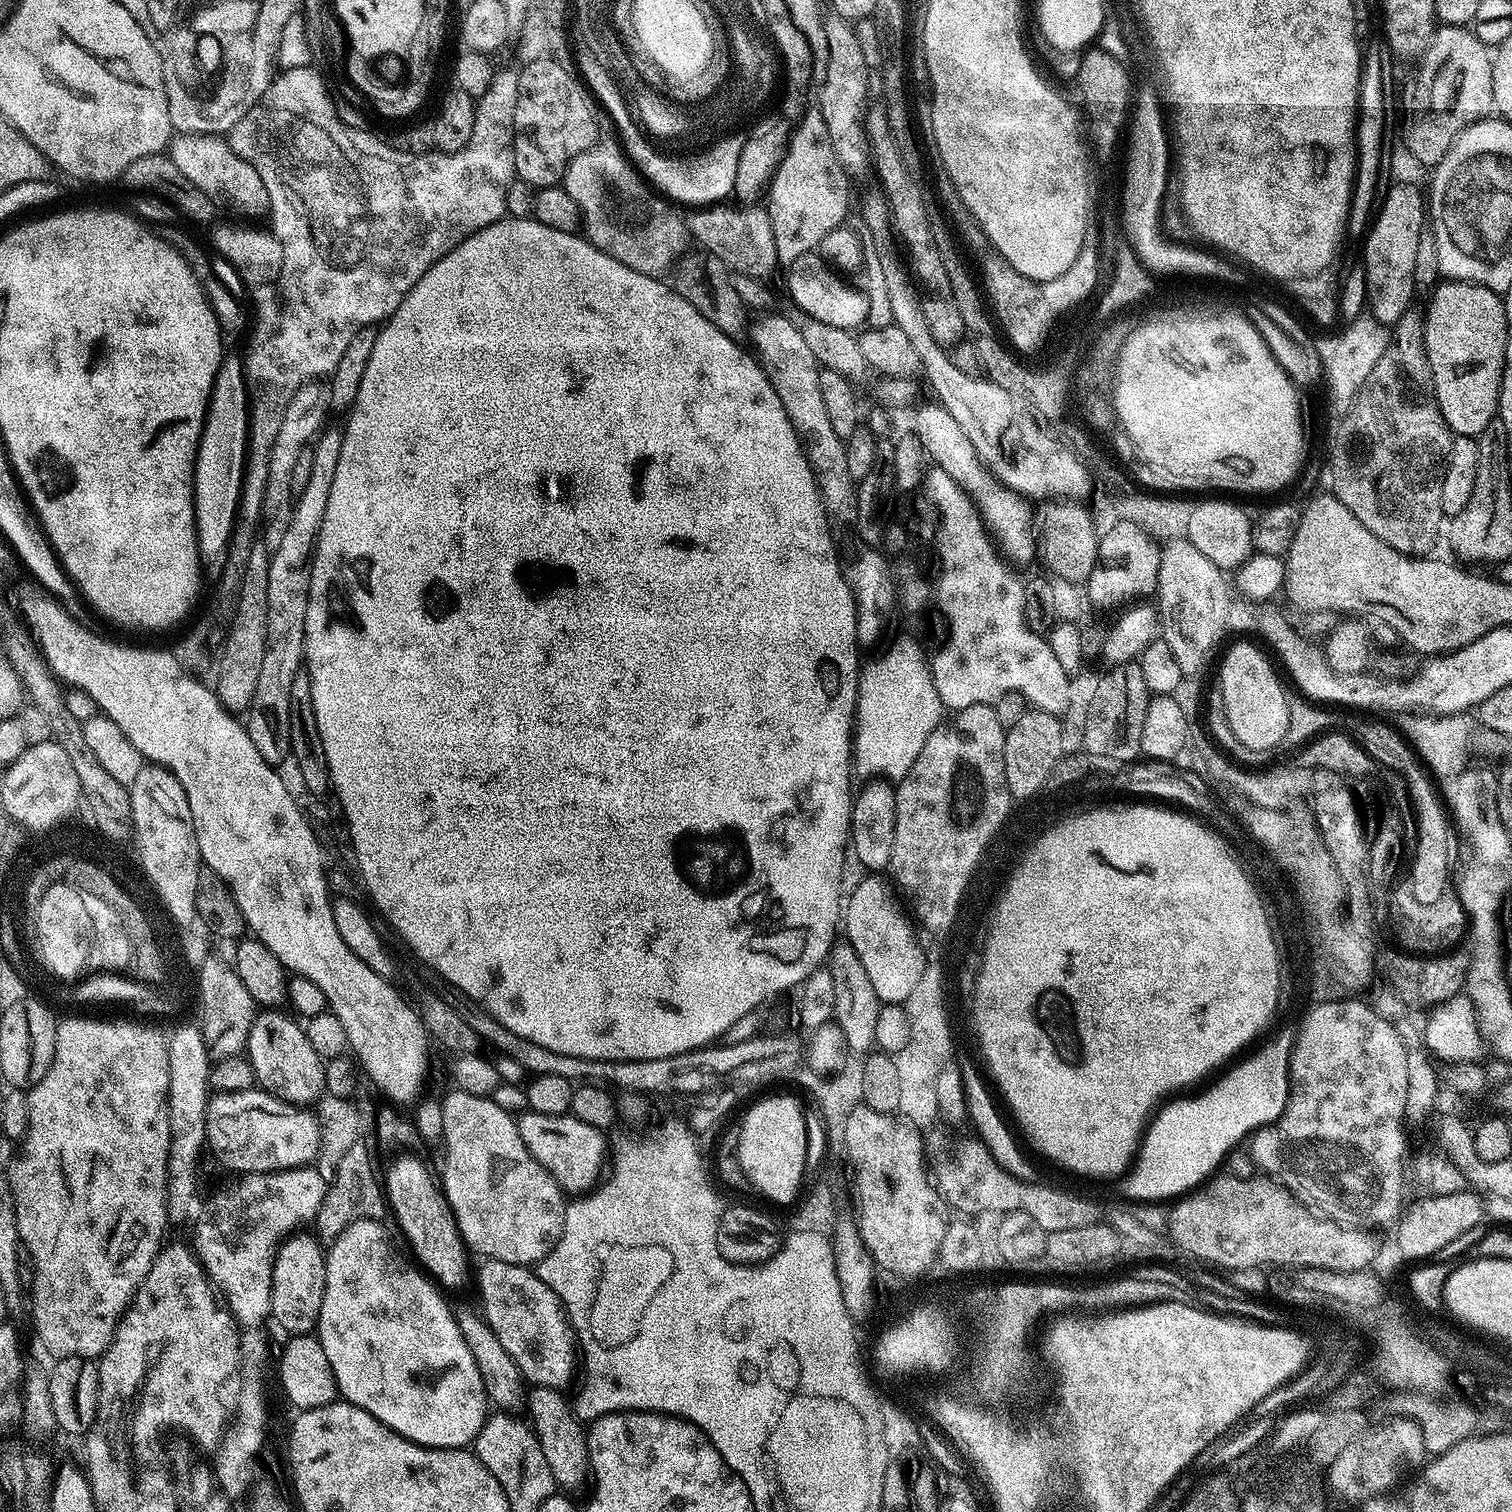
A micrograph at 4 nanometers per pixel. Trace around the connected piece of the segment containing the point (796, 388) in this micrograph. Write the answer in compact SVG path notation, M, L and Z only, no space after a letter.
M760 314L760 316L751 321L750 324L750 336L752 332L752 344L751 347L754 349L754 355L760 365L760 369L764 371L766 374L766 378L771 382L774 386L774 394L778 394L778 398L782 398L782 402L784 403L784 409L786 410L786 414L790 418L790 422L794 426L794 430L800 436L800 442L804 445L804 453L806 454L806 458L810 462L810 466L812 467L812 473L814 474L814 478L816 479L816 484L820 488L820 497L824 500L824 509L828 511L829 517L835 518L836 516L840 520L849 520L851 521L856 514L856 493L858 491L857 481L852 480L850 478L850 469L846 466L846 440L845 437L839 436L838 434L834 434L834 425L830 423L830 417L826 415L826 402L822 402L822 386L818 386L818 378L820 377L820 364L814 358L814 353L810 351L810 346L806 346L806 341L802 339L802 334L800 333L797 321L794 319L787 320L784 316L764 316L768 314Z

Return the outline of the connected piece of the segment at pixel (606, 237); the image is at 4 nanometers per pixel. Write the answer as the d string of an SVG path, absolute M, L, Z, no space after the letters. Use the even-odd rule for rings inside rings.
M590 147L571 160L564 171L562 181L566 194L574 198L580 211L583 235L588 243L610 254L610 258L622 262L622 266L630 266L630 270L638 270L638 274L659 277L667 273L675 265L681 253L685 251L685 221L682 216L670 208L672 206L663 195L657 194L649 187L644 177L639 171L634 170L633 165L629 163L625 153L619 147L616 147L617 149L600 147Z

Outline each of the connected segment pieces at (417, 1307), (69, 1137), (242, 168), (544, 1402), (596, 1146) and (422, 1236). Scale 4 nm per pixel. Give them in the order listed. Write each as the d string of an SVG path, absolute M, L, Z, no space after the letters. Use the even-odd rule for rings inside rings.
M371 1218L356 1220L337 1240L331 1241L326 1252L326 1294L320 1311L318 1335L322 1342L322 1350L326 1350L326 1358L330 1361L330 1370L334 1370L336 1391L347 1403L366 1410L380 1424L385 1424L390 1431L416 1444L421 1444L424 1448L467 1449L482 1431L485 1420L490 1415L490 1401L482 1386L482 1374L478 1374L478 1366L474 1366L474 1358L470 1355L470 1349L467 1348L462 1333L458 1331L458 1322L453 1309L451 1307L448 1309L447 1302L440 1297L441 1289L419 1267L411 1263L410 1265L403 1264L396 1257L384 1226L381 1221Z
M68 1016L56 1025L54 1058L50 1070L28 1092L30 1102L30 1126L28 1135L19 1145L20 1157L6 1168L8 1181L14 1194L14 1208L18 1210L18 1234L23 1251L32 1259L32 1316L44 1348L52 1358L77 1356L96 1360L104 1355L116 1325L140 1284L146 1278L154 1258L165 1243L164 1231L170 1227L168 1219L168 1155L172 1134L168 1121L168 1091L170 1090L169 1037L165 1029L155 1024L114 1022L111 1018L91 1020L88 1016Z
M184 134L181 136L184 137L179 138L178 136L171 141L168 154L182 174L211 198L213 204L219 206L223 211L226 209L242 216L250 216L252 220L269 213L269 194L265 183L248 162L234 154L225 139L212 134Z
M532 1386L526 1392L526 1413L530 1427L542 1446L542 1455L550 1465L550 1474L554 1474L557 1485L564 1490L576 1488L589 1479L588 1438L585 1425L576 1417L573 1405L558 1388Z
M531 1110L519 1113L515 1121L526 1150L560 1183L565 1193L583 1194L596 1186L606 1164L606 1136L601 1129L586 1126L586 1122L571 1114L551 1116Z
M400 1156L388 1168L388 1173L383 1173L382 1187L386 1193L386 1204L392 1212L396 1215L396 1224L400 1227L402 1235L408 1239L408 1244L412 1247L412 1252L416 1255L415 1263L441 1289L460 1288L464 1283L469 1283L470 1272L468 1276L468 1256L470 1257L469 1249L466 1247L463 1238L460 1236L458 1230L458 1222L452 1213L450 1202L444 1196L443 1187L438 1183L434 1177L428 1173L428 1168L416 1156Z

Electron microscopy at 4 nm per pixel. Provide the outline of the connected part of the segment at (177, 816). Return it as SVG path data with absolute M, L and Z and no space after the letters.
M146 764L128 791L132 838L140 850L141 869L155 881L162 898L169 902L177 930L188 935L204 924L197 912L197 886L202 875L202 861L189 800L172 772L160 765Z

